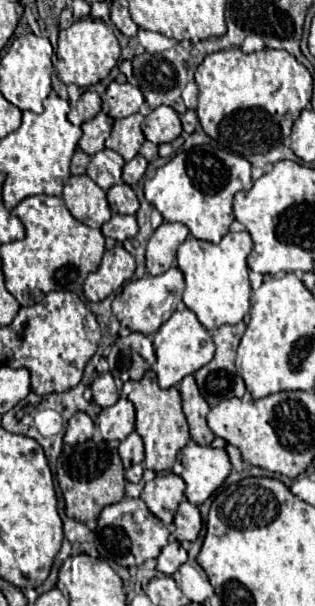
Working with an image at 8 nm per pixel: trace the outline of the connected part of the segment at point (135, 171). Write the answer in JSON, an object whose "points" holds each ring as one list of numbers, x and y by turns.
{"points":[[137,154,131,162,127,162,123,166,123,182,129,186,137,184,141,180,141,176,145,174,145,168,147,168,147,160,141,154]]}

